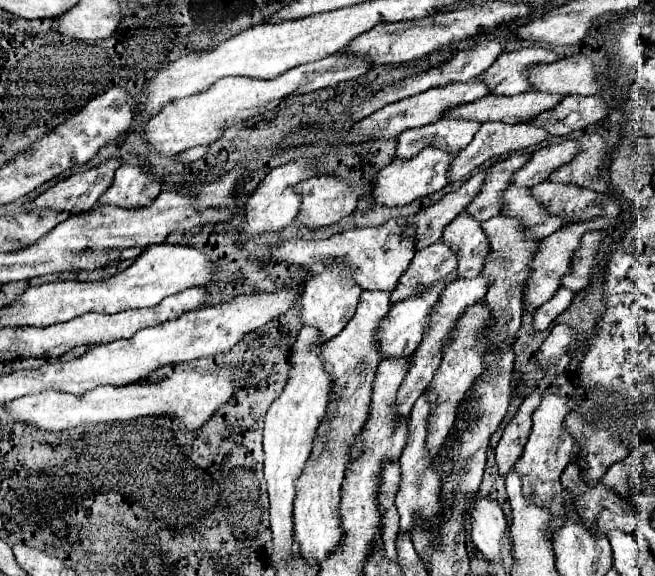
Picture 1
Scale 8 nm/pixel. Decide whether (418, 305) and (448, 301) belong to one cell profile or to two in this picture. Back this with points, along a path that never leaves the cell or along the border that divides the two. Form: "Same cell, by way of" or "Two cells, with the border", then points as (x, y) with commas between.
Two cells, with the border (412, 357), (413, 352), (419, 347), (425, 328), (428, 326), (429, 314), (433, 306), (437, 304), (445, 286), (449, 282), (457, 280), (458, 277)

